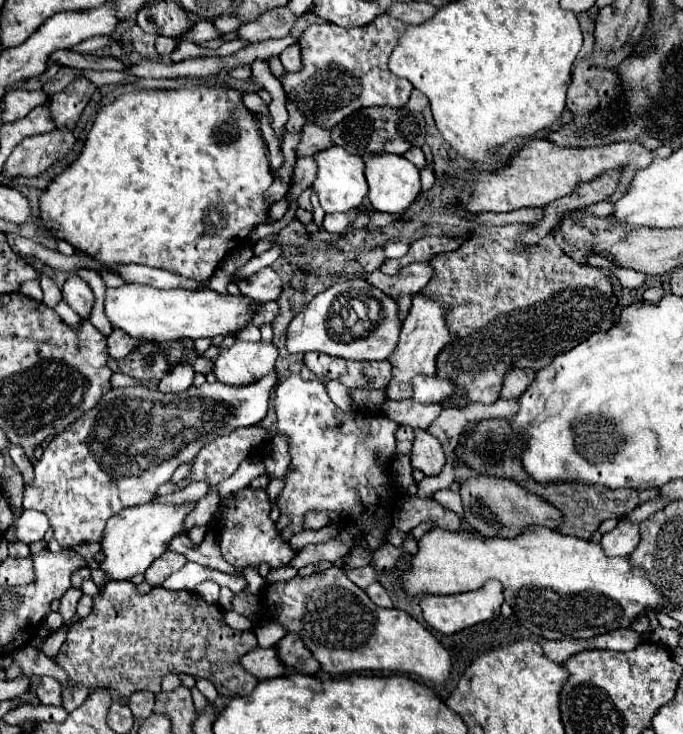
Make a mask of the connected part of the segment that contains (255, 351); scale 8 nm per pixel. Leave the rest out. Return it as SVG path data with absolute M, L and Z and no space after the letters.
M242 342L236 344L214 360L216 380L222 384L244 386L274 372L278 350L272 342Z

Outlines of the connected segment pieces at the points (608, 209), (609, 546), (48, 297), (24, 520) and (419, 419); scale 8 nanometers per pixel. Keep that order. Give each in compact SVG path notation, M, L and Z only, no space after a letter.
M607 200L598 202L584 209L585 214L592 214L594 216L600 217L611 215L612 212L613 212L613 203Z
M620 520L612 532L602 536L600 546L612 558L630 556L632 550L638 546L638 536L640 536L638 524L632 524L628 520Z
M42 274L42 278L40 278L40 285L44 289L43 300L42 302L46 304L46 306L50 306L50 308L54 308L58 302L62 299L61 289L46 276L46 274Z
M24 510L16 524L16 534L18 534L18 540L32 544L32 542L42 540L48 528L50 524L45 514L34 512L34 510Z
M386 400L380 410L398 424L406 424L412 428L426 428L430 422L434 422L438 418L438 414L444 410L444 406L440 406L440 404L422 406L420 402L414 402L414 400L400 400L400 402Z

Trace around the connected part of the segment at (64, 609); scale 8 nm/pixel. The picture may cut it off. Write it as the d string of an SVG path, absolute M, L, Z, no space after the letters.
M74 587L66 590L66 594L62 596L62 600L60 600L60 614L62 614L64 622L68 622L76 614L76 604L78 604L80 598L82 598L82 590Z

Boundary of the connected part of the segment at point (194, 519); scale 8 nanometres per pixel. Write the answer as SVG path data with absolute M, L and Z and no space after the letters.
M216 486L209 488L208 494L198 501L195 509L186 517L183 524L185 531L189 531L195 526L206 525L212 519L217 510L217 504L221 500L216 494Z

